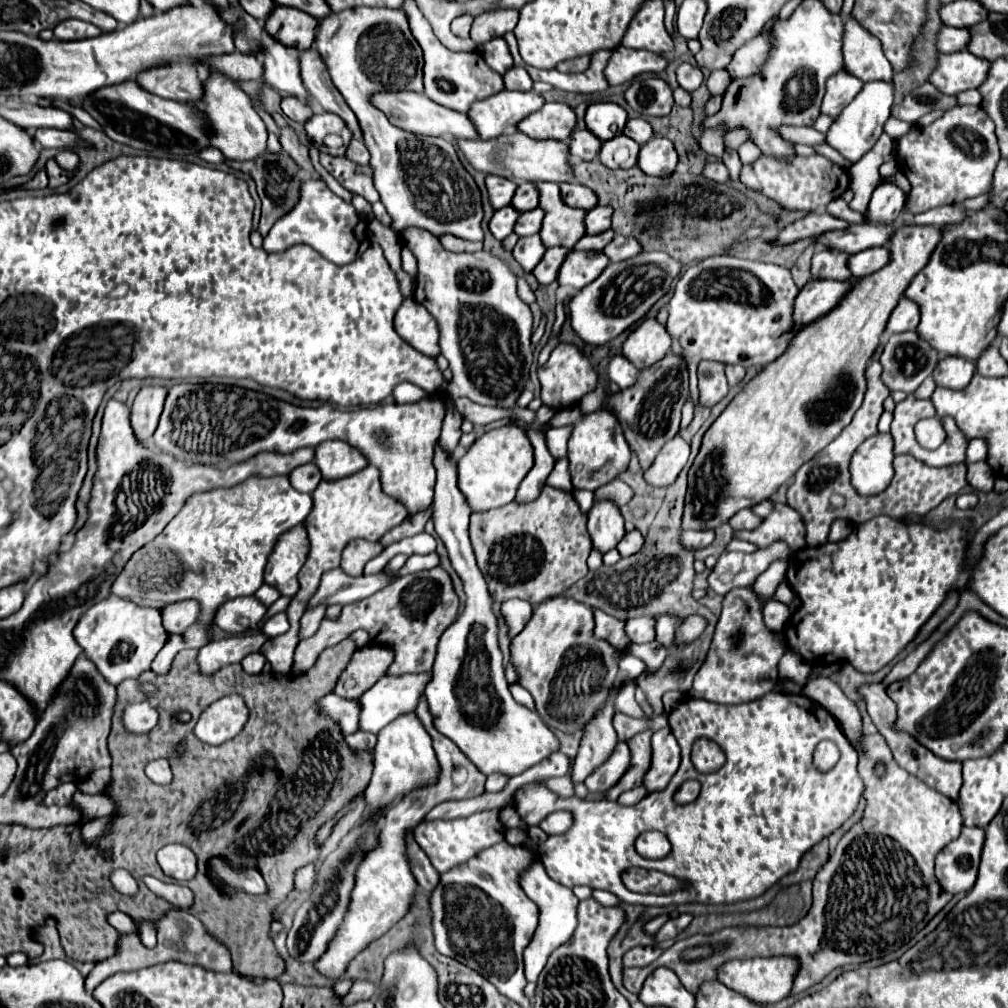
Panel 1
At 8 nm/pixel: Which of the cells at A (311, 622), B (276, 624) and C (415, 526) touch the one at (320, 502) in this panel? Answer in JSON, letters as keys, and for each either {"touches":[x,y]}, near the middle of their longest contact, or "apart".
{"A":{"touches":[299,624]},"B":{"touches":[287,630]},"C":{"touches":[395,526]}}

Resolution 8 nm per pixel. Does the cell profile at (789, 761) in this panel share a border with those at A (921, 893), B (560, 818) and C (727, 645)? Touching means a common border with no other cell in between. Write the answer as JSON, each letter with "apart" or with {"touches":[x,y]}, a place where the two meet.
{"A":{"touches":[857,770]},"B":{"touches":[553,812]},"C":{"touches":[727,704]}}

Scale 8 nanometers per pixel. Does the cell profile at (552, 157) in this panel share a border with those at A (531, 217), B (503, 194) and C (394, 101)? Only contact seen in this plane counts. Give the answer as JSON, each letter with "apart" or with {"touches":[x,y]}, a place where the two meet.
{"A":"apart","B":{"touches":[499,176]},"C":{"touches":[467,139]}}

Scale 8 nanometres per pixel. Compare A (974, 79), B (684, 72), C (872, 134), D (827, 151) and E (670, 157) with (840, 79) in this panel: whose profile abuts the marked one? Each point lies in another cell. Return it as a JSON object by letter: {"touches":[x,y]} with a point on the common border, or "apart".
{"A":"apart","B":"apart","C":{"touches":[850,101]},"D":"apart","E":"apart"}

